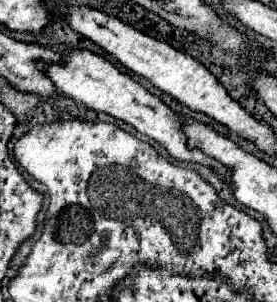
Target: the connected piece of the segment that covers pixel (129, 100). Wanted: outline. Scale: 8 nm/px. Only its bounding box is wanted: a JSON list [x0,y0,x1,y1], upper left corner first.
[47,49,231,183]

